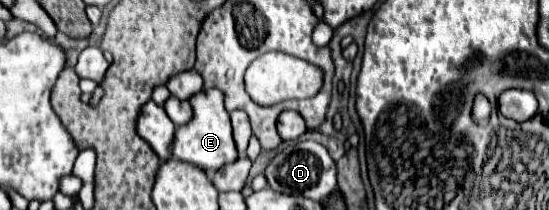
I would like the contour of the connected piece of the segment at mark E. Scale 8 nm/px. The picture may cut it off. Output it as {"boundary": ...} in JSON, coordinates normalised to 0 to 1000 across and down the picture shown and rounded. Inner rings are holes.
{"boundary":[[[364,433],[346,471],[353,510],[353,567],[339,605],[324,605],[317,643],[317,700],[313,738],[317,757],[328,757],[335,776],[350,776],[364,795],[368,814],[397,814],[415,776],[426,776],[434,757],[434,710],[423,662],[423,595],[415,529],[408,519],[408,471],[401,433]]]}

